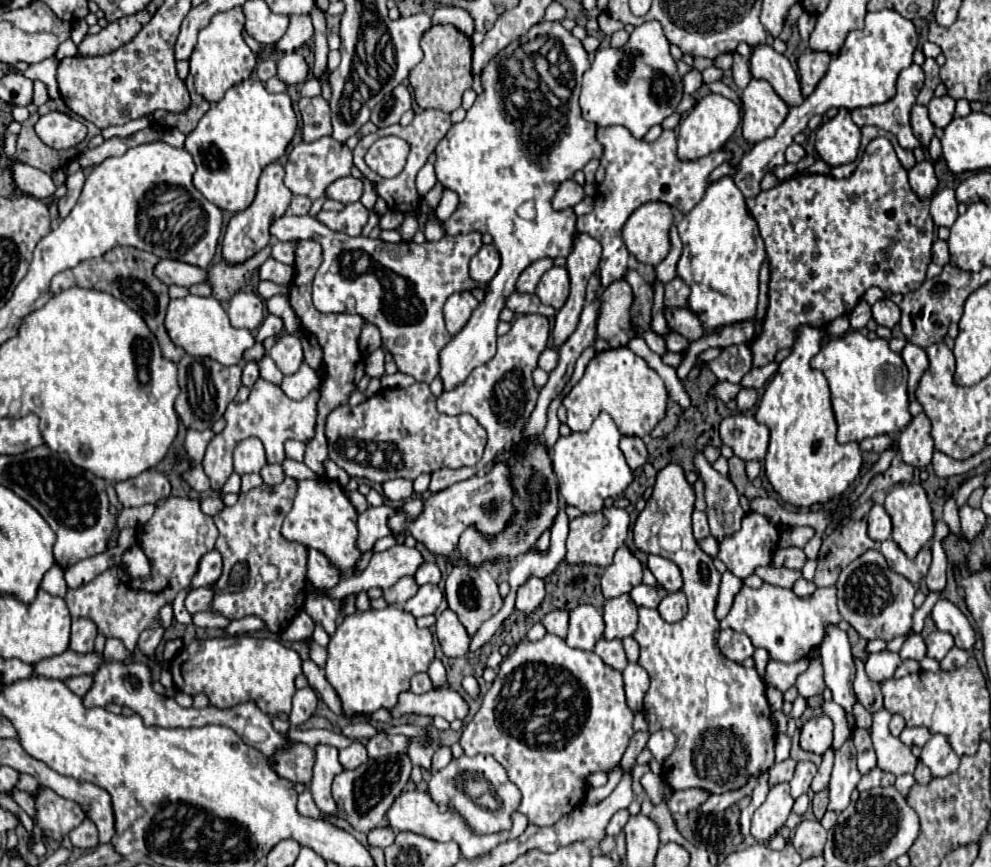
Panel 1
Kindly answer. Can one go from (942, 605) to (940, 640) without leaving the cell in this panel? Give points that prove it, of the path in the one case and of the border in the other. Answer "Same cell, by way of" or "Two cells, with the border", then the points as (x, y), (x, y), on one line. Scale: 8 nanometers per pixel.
Two cells, with the border (938, 630), (948, 631), (949, 633), (951, 633), (951, 635), (953, 635), (953, 637), (955, 638), (956, 646)

